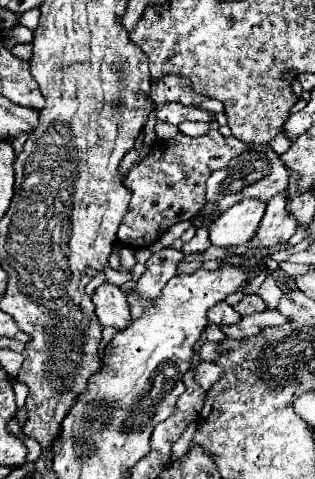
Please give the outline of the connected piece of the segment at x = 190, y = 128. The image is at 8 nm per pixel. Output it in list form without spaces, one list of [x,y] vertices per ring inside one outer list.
[[[185,122],[185,124],[179,124],[179,130],[187,136],[201,136],[201,134],[205,134],[205,130],[209,130],[209,124],[205,124],[205,122],[201,122],[201,124]]]

